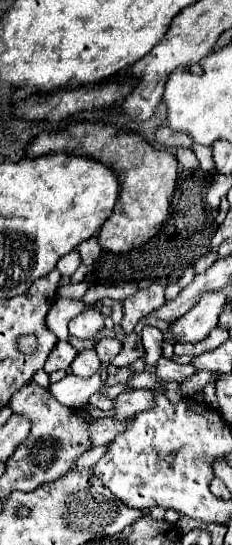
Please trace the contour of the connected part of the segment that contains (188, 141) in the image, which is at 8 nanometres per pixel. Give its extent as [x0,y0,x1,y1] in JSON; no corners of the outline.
[157,125,193,149]

